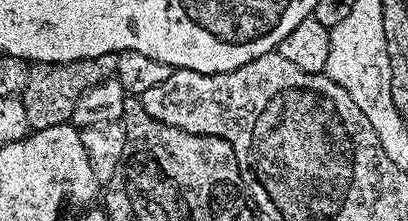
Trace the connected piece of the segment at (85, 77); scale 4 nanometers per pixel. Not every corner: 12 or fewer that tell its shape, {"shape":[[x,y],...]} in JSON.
{"shape":[[117,54],[36,63],[31,131],[71,123],[77,97],[115,78]]}

